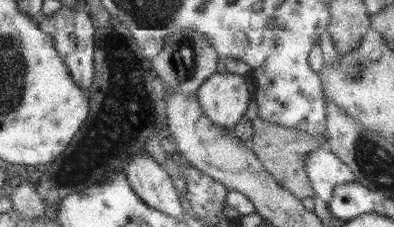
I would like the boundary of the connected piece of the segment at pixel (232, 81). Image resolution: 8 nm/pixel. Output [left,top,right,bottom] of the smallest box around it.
[196,70,250,130]

